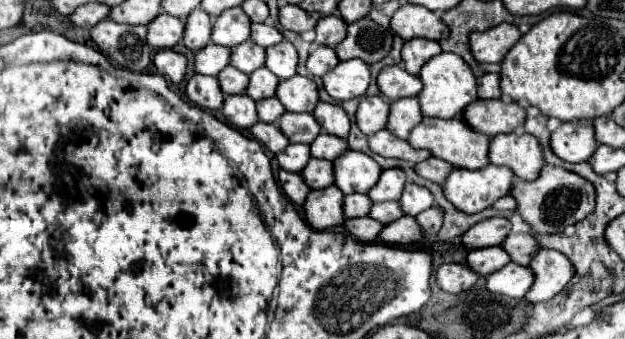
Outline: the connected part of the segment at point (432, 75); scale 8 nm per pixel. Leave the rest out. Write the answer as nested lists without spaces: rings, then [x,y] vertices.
[[[442,52],[434,56],[432,60],[428,60],[420,70],[420,78],[424,88],[418,94],[418,100],[420,100],[424,116],[456,118],[464,112],[468,104],[478,100],[478,84],[476,84],[476,76],[472,68],[460,56],[454,56],[452,52]]]

